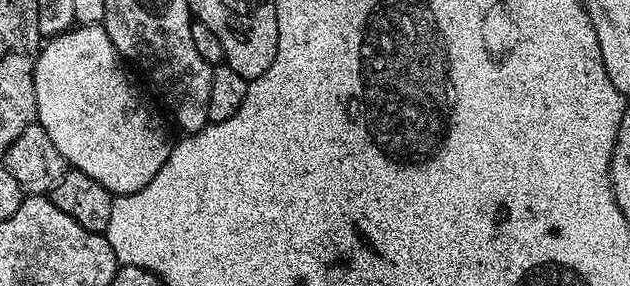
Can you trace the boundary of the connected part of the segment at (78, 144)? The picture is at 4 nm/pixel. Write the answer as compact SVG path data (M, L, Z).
M73 25L71 30L53 34L41 45L34 68L34 96L38 125L54 140L54 148L62 152L65 163L71 169L86 172L98 180L113 196L137 194L154 176L158 168L166 164L170 141L168 134L144 103L138 87L128 75L129 67L120 57L103 25Z

